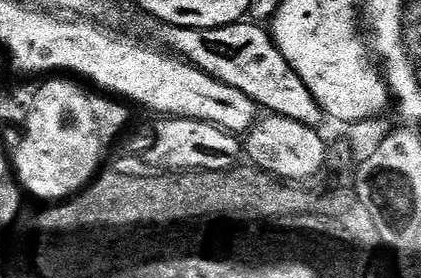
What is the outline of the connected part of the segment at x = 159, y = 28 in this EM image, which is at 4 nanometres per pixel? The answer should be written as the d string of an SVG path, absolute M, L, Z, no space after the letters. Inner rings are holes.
M151 20L150 31L167 50L202 69L216 80L239 89L269 114L284 116L307 127L319 128L326 116L305 83L281 55L271 34L254 21L231 23L229 26L198 30L193 27L172 26Z

